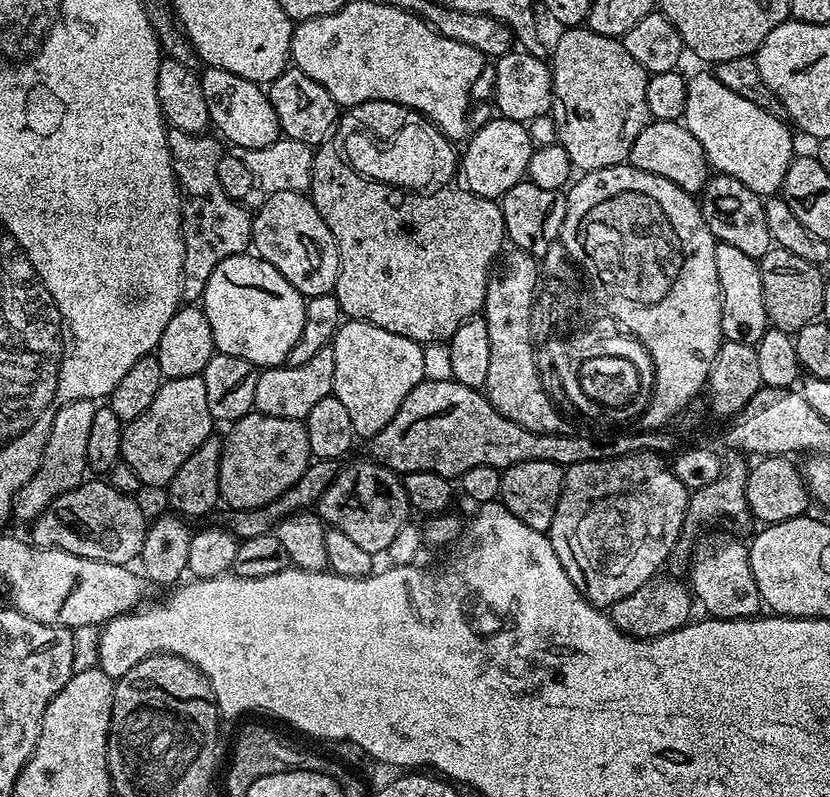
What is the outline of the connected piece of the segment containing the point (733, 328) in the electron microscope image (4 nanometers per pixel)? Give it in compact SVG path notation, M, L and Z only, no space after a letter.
M717 243L714 250L714 266L718 266L718 282L720 283L720 334L725 341L742 342L756 345L769 330L766 298L762 294L762 274L757 260L750 254L742 254L729 244Z

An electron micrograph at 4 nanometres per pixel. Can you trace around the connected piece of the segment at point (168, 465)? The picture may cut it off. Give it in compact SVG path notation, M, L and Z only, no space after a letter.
M203 375L165 379L154 402L150 402L148 409L124 429L120 451L123 463L136 471L141 485L163 489L172 483L188 455L213 435L212 427L214 421L210 406L206 406Z

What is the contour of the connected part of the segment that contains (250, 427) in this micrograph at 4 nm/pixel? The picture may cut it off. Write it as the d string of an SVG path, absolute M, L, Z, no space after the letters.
M253 410L249 412L248 415L242 417L241 420L235 421L235 423L231 425L231 428L232 428L232 433L229 434L228 440L226 436L226 439L223 441L224 453L222 454L222 458L220 459L220 498L225 505L227 503L229 504L230 506L229 509L239 510L241 508L259 508L261 504L269 504L271 500L276 500L278 497L280 497L282 493L284 493L284 491L286 491L290 486L294 486L294 482L298 482L298 478L302 478L302 474L308 469L310 463L310 453L308 450L308 429L307 427L305 427L303 423L301 423L301 421L287 420L286 418L274 418L273 416L264 416L262 413Z

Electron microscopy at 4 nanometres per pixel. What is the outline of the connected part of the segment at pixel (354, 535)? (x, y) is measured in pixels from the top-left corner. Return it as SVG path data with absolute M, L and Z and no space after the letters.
M367 462L368 464L352 464L335 473L328 489L323 492L318 501L318 515L325 525L342 530L342 534L348 535L356 545L362 546L362 550L379 554L395 545L396 540L404 531L405 524L409 523L410 505L408 503L408 491L404 488L403 479L392 469L384 464Z

